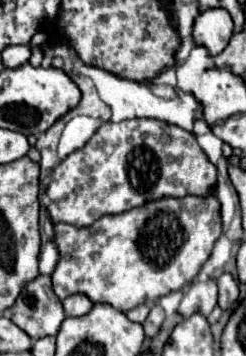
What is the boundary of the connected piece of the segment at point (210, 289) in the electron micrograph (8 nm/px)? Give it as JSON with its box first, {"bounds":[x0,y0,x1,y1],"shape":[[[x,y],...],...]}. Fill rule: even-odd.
{"bounds":[177,282,217,318],"shape":[[[193,282],[189,290],[183,294],[183,300],[177,308],[177,312],[183,318],[189,318],[191,314],[199,312],[203,316],[209,316],[209,312],[217,306],[217,282]]]}

